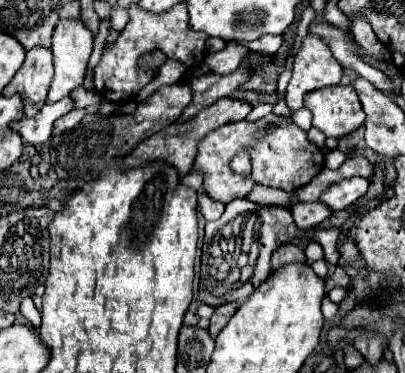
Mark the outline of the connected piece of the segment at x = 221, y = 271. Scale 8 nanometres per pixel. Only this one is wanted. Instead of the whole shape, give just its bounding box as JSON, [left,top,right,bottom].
[199,198,340,306]

